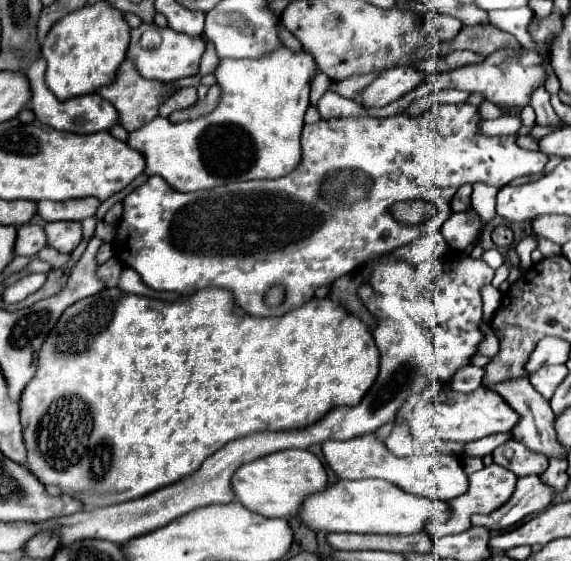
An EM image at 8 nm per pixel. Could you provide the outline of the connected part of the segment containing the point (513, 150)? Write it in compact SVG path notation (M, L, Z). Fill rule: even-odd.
M465 102L461 104L445 104L445 106L433 106L427 114L423 116L407 116L407 114L397 114L397 116L387 116L387 118L345 118L345 120L319 120L315 124L305 124L303 128L303 136L301 136L301 148L303 148L303 162L297 164L297 168L281 178L275 180L249 180L249 182L231 182L227 186L217 186L211 190L197 190L197 192L177 192L171 190L167 186L167 182L159 176L151 176L145 184L141 184L139 188L135 188L125 200L123 200L123 218L117 230L117 238L113 242L113 250L119 252L119 260L135 270L135 260L137 260L137 274L141 276L141 280L159 292L179 292L183 296L187 296L187 292L195 292L207 286L217 286L217 288L227 288L235 294L235 302L237 306L241 306L247 314L253 316L281 316L285 314L289 308L301 306L303 302L307 302L309 298L313 298L315 288L323 286L323 284L331 284L333 280L337 280L343 274L349 274L357 268L361 268L369 258L391 252L403 244L409 244L415 238L421 238L425 234L435 234L443 222L449 218L451 214L451 198L457 192L459 186L463 184L473 184L473 182L485 182L489 186L495 188L503 188L505 184L509 184L511 180L519 178L519 176L529 176L529 174L539 174L543 170L543 166L547 164L545 154L541 152L529 152L523 150L515 144L515 136L479 136L477 134L477 124L479 124L479 116L477 116L477 108L469 106ZM413 198L425 198L431 200L437 206L437 214L417 226L403 226L401 222L397 222L387 210L391 204L401 202L401 200L413 200ZM275 286L283 286L285 290L285 298L279 306L267 306L265 304L265 294L275 288Z

